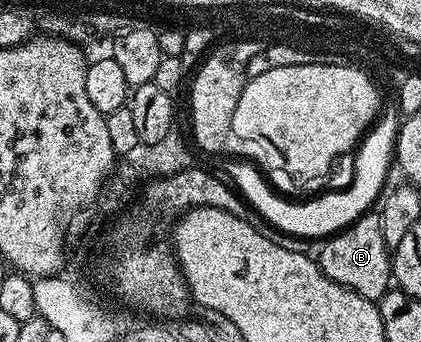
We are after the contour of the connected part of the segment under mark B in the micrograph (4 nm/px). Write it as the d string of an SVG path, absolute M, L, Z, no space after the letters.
M369 211L337 234L327 237L318 263L326 278L330 278L335 284L362 294L362 298L379 302L394 284L392 258L390 249L386 246L386 238L382 238L379 211Z

